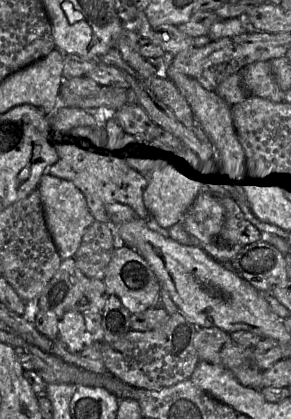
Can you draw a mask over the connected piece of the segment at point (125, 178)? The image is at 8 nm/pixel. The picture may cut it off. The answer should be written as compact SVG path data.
M111 116L106 121L104 129L110 138L110 143L114 144L113 148L90 147L71 140L54 142L55 163L46 170L46 173L52 177L72 182L84 195L95 221L110 223L107 206L112 203L128 205L139 218L151 219L143 202L143 193L150 178L132 172L121 157L119 137L124 128Z

